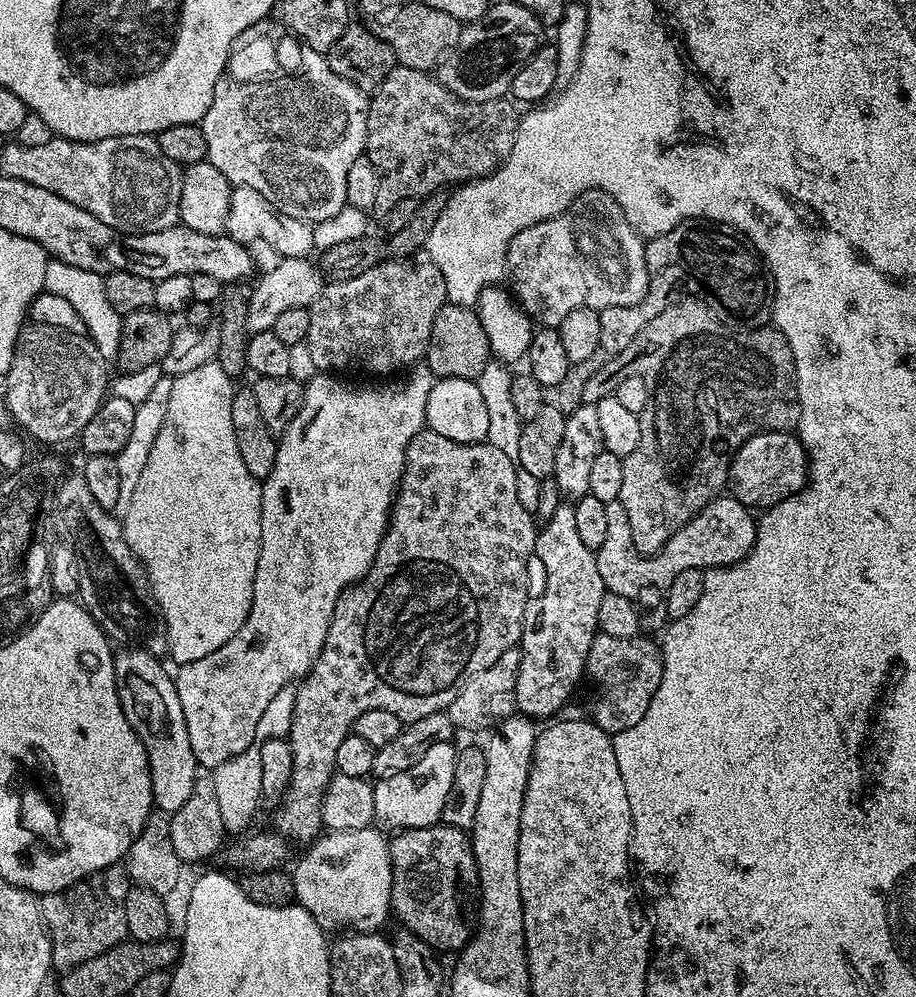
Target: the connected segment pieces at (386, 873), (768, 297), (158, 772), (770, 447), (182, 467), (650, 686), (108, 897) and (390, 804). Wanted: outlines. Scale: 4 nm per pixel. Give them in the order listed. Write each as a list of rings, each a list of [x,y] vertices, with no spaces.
[[[363,828],[360,831],[329,831],[309,845],[307,852],[292,869],[291,878],[295,886],[295,901],[300,903],[318,922],[320,928],[331,932],[344,928],[348,932],[377,932],[387,916],[391,915],[393,872],[389,860],[389,841],[379,829]]]
[[[685,220],[684,223],[674,226],[674,230],[651,237],[645,243],[644,253],[648,271],[648,289],[642,300],[634,306],[610,306],[599,309],[602,329],[600,351],[605,352],[610,358],[622,354],[622,350],[626,350],[630,342],[639,340],[642,328],[654,322],[654,318],[658,318],[662,310],[666,310],[668,304],[677,299],[678,294],[696,297],[708,305],[725,325],[735,326],[740,330],[763,328],[772,320],[774,285],[770,273],[764,261],[760,259],[756,247],[735,228],[713,224],[707,220]]]
[[[136,646],[115,655],[116,689],[127,721],[146,750],[151,774],[153,805],[171,814],[190,798],[199,764],[191,749],[185,715],[178,699],[175,679],[160,664],[157,655]]]
[[[759,432],[757,436],[751,436],[741,448],[737,450],[728,466],[728,484],[731,495],[738,502],[742,502],[750,510],[767,510],[778,502],[789,500],[797,496],[808,483],[808,455],[804,453],[804,443],[799,435],[792,432]]]
[[[213,362],[206,366],[198,366],[198,370],[190,370],[190,374],[173,377],[164,374],[157,379],[154,390],[150,390],[150,398],[136,405],[134,414],[134,431],[126,441],[126,446],[116,456],[118,474],[122,474],[122,494],[118,494],[118,506],[115,515],[122,518],[124,537],[130,550],[142,562],[152,587],[156,604],[166,626],[168,635],[167,655],[172,656],[173,665],[189,664],[198,658],[206,658],[214,650],[218,650],[246,622],[252,609],[254,598],[254,574],[258,570],[258,554],[260,553],[260,535],[262,534],[262,484],[246,470],[246,462],[242,462],[242,454],[238,454],[238,442],[234,438],[234,422],[230,419],[232,400],[237,394],[234,380],[222,370],[222,366]]]
[[[600,632],[594,638],[588,655],[586,669],[587,679],[596,683],[596,701],[592,704],[590,719],[592,723],[609,734],[615,734],[622,730],[630,730],[630,726],[638,726],[650,706],[650,698],[654,698],[654,690],[658,688],[662,680],[664,662],[661,659],[662,652],[652,640],[644,640],[643,635],[631,636],[630,638],[610,638],[610,634]]]
[[[118,863],[89,876],[87,880],[79,880],[63,888],[61,892],[49,892],[43,897],[44,925],[48,928],[52,947],[53,969],[76,968],[125,940],[128,927],[124,900],[128,896],[129,887],[127,867]]]
[[[438,742],[430,746],[421,756],[415,757],[409,768],[394,774],[385,780],[376,780],[374,784],[374,821],[381,829],[403,830],[405,828],[429,828],[432,824],[441,823],[442,806],[450,794],[450,782],[454,782],[454,762],[457,745],[452,742]]]

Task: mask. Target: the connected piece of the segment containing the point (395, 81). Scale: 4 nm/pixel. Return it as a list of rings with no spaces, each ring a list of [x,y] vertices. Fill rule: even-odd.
[[[397,66],[390,70],[390,74],[380,83],[379,88],[371,93],[364,150],[370,163],[381,174],[385,177],[397,176],[408,191],[405,193],[423,198],[448,186],[444,184],[459,186],[492,175],[508,159],[514,146],[516,127],[520,124],[520,116],[515,107],[517,108],[517,105],[508,98],[486,102],[460,100],[444,87],[435,75]]]

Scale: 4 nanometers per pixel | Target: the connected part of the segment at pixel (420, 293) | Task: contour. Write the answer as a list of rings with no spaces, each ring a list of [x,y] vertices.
[[[421,250],[414,256],[405,256],[397,259],[395,262],[381,262],[375,264],[370,270],[366,270],[366,274],[358,274],[354,278],[346,278],[345,280],[334,280],[325,283],[324,289],[318,294],[316,301],[312,303],[312,307],[308,309],[310,314],[310,334],[306,343],[310,346],[310,354],[314,358],[314,366],[324,374],[352,374],[348,372],[369,372],[369,377],[380,378],[383,372],[396,372],[399,368],[403,370],[411,369],[413,366],[419,365],[428,354],[428,339],[430,338],[430,326],[434,324],[434,314],[438,314],[438,310],[447,301],[446,282],[442,278],[442,272],[438,270],[438,266],[434,266],[434,262],[430,259],[427,251]]]

